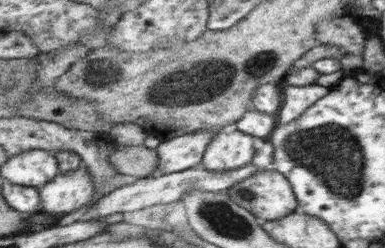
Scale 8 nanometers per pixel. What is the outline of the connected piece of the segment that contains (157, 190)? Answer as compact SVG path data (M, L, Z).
M251 163L241 170L223 171L223 173L219 173L219 171L209 171L205 168L197 169L197 167L195 167L182 172L170 173L169 175L151 175L145 178L138 178L134 183L119 187L119 189L97 200L92 206L92 208L97 211L93 220L103 221L103 217L109 217L109 215L113 215L113 213L139 211L139 209L145 209L145 207L151 207L151 205L159 205L159 203L173 203L173 201L183 199L183 196L185 196L189 190L228 191L233 185L243 183L245 179L253 177L253 175L260 170L261 169Z

